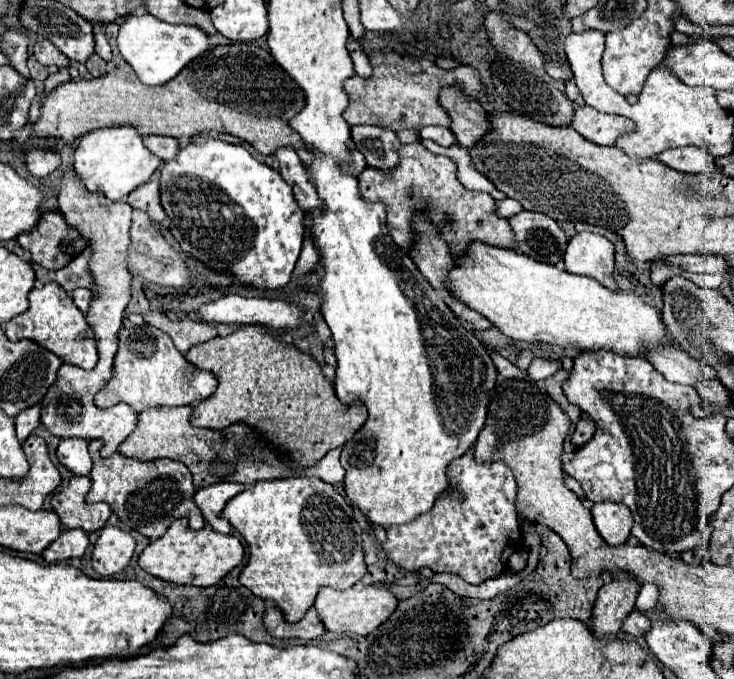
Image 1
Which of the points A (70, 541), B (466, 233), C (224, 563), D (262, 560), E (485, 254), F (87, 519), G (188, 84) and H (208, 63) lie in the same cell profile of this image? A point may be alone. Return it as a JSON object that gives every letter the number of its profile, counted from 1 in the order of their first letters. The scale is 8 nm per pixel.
{"A":1,"B":2,"C":3,"D":4,"E":5,"F":6,"G":7,"H":7}

